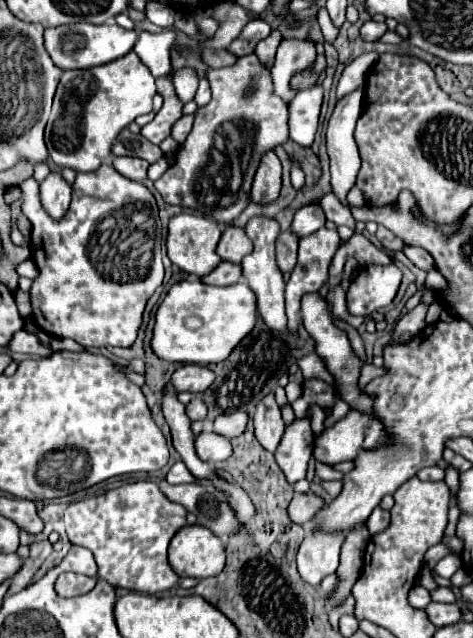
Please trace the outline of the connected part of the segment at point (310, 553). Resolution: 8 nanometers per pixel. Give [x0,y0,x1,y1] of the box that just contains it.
[297,531,345,585]

